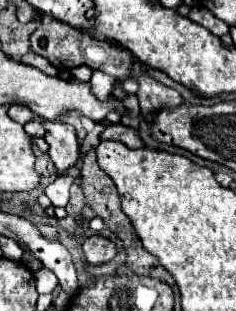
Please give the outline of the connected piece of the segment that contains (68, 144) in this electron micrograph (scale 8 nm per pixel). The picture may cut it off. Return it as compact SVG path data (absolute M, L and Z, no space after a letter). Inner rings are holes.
M37 118L45 130L45 140L49 142L49 156L57 168L57 174L63 176L69 168L77 166L79 162L79 142L75 136L75 128L63 122L47 122L43 118Z

